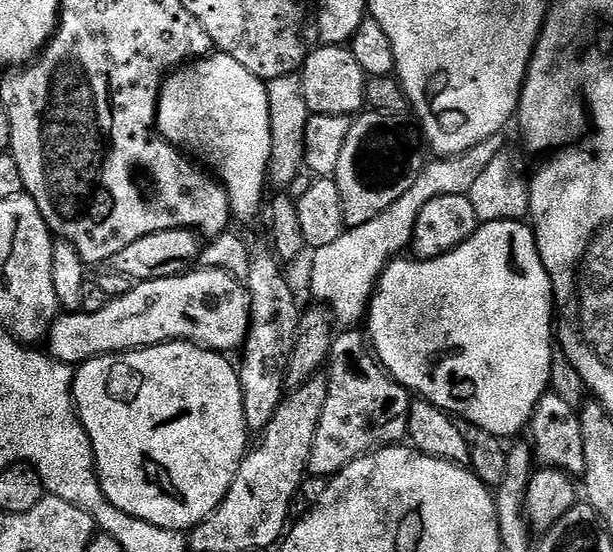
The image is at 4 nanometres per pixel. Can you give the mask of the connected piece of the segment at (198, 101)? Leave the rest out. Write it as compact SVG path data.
M214 51L207 57L174 69L161 84L161 94L157 100L156 130L176 149L184 151L190 158L200 159L208 166L212 176L225 186L234 218L242 217L249 221L260 211L271 159L271 115L266 82L251 75L251 71L243 67L243 63L235 63L231 55Z

